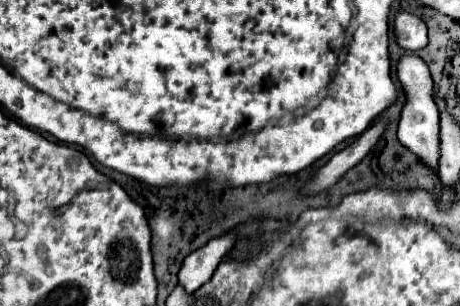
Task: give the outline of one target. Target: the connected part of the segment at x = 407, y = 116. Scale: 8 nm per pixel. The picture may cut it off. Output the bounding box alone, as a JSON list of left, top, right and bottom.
[397,55,439,169]

